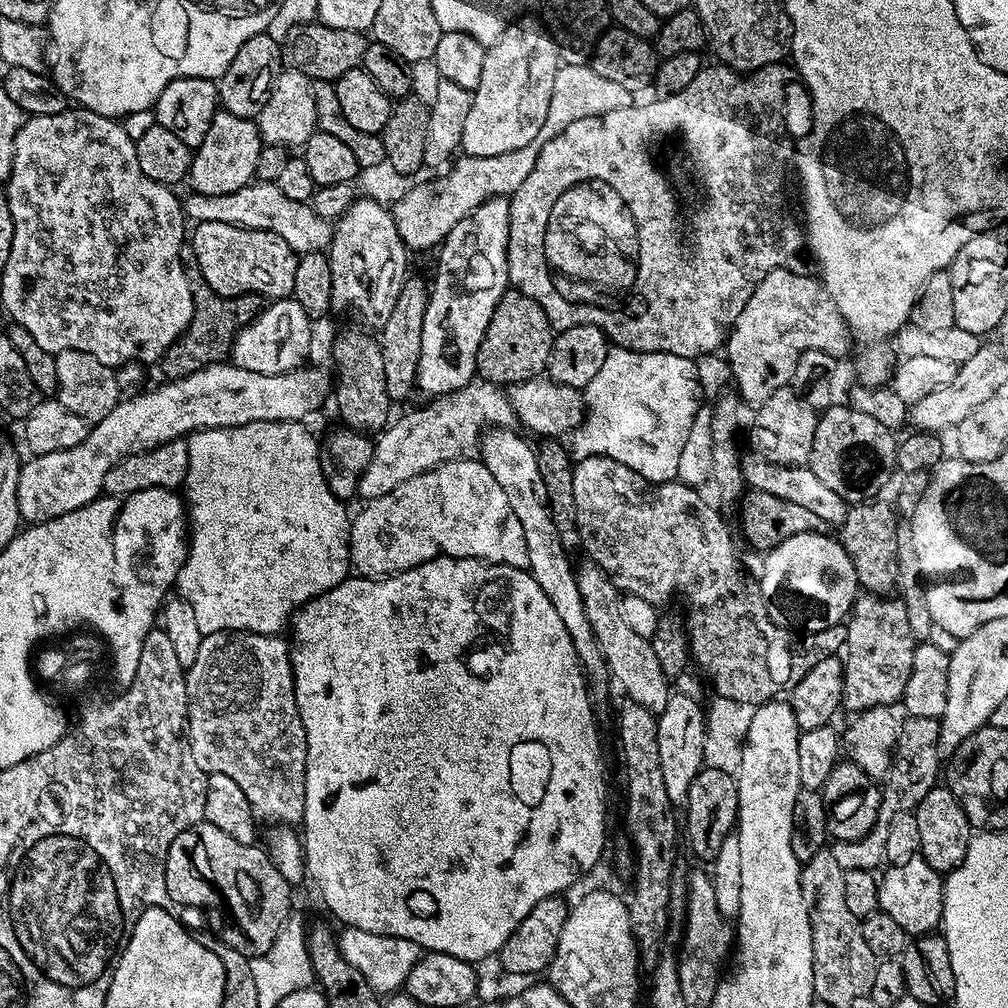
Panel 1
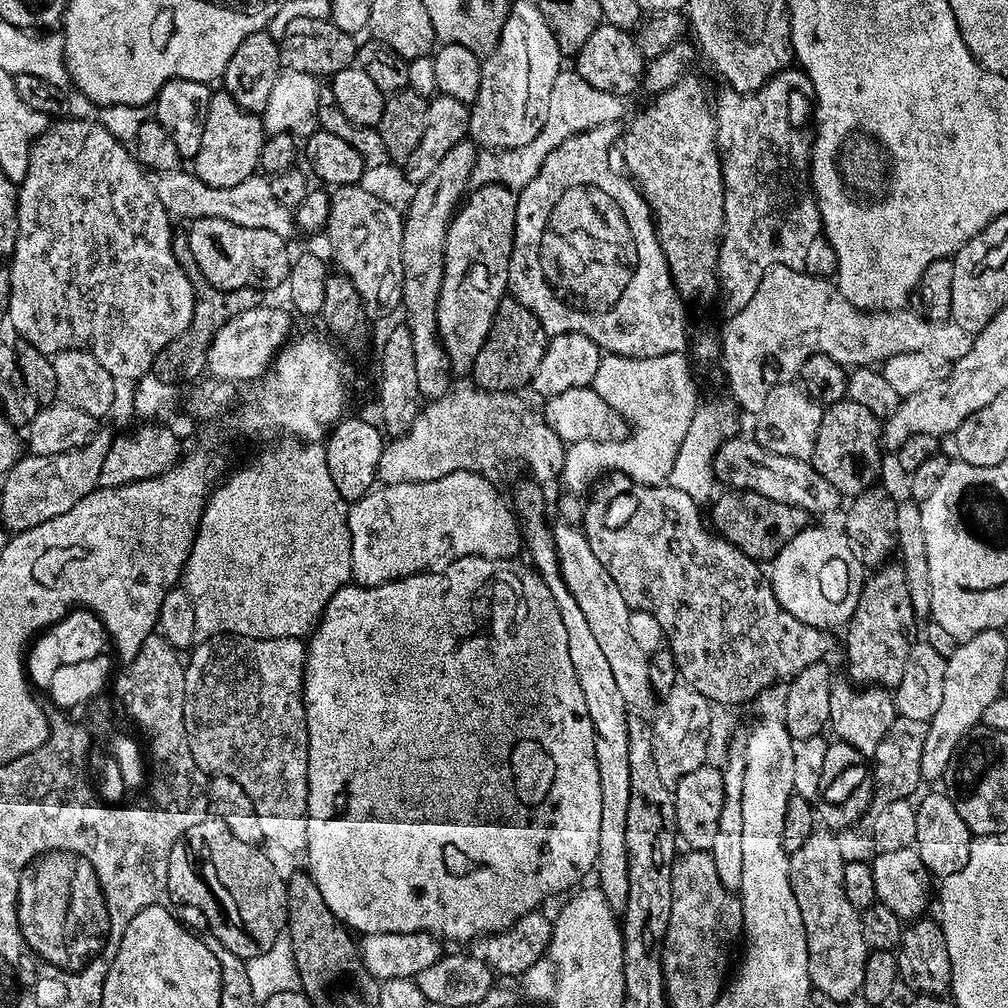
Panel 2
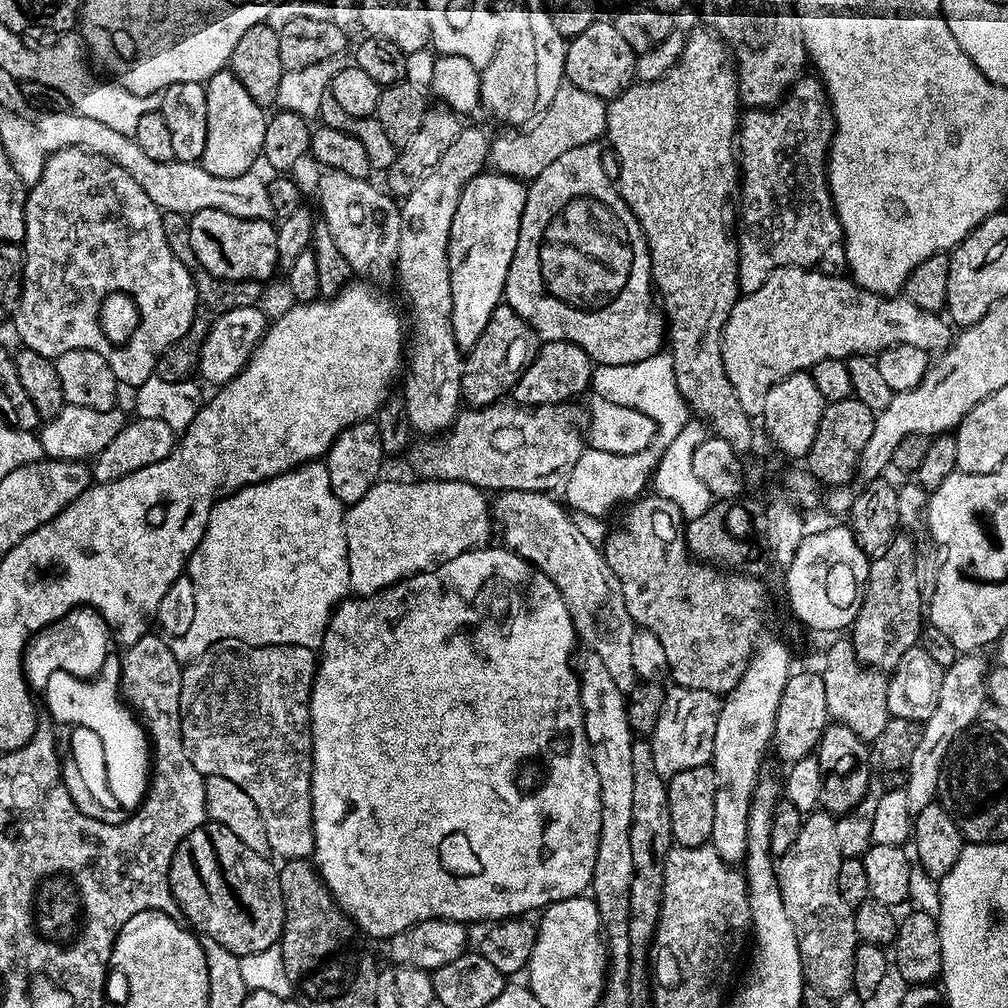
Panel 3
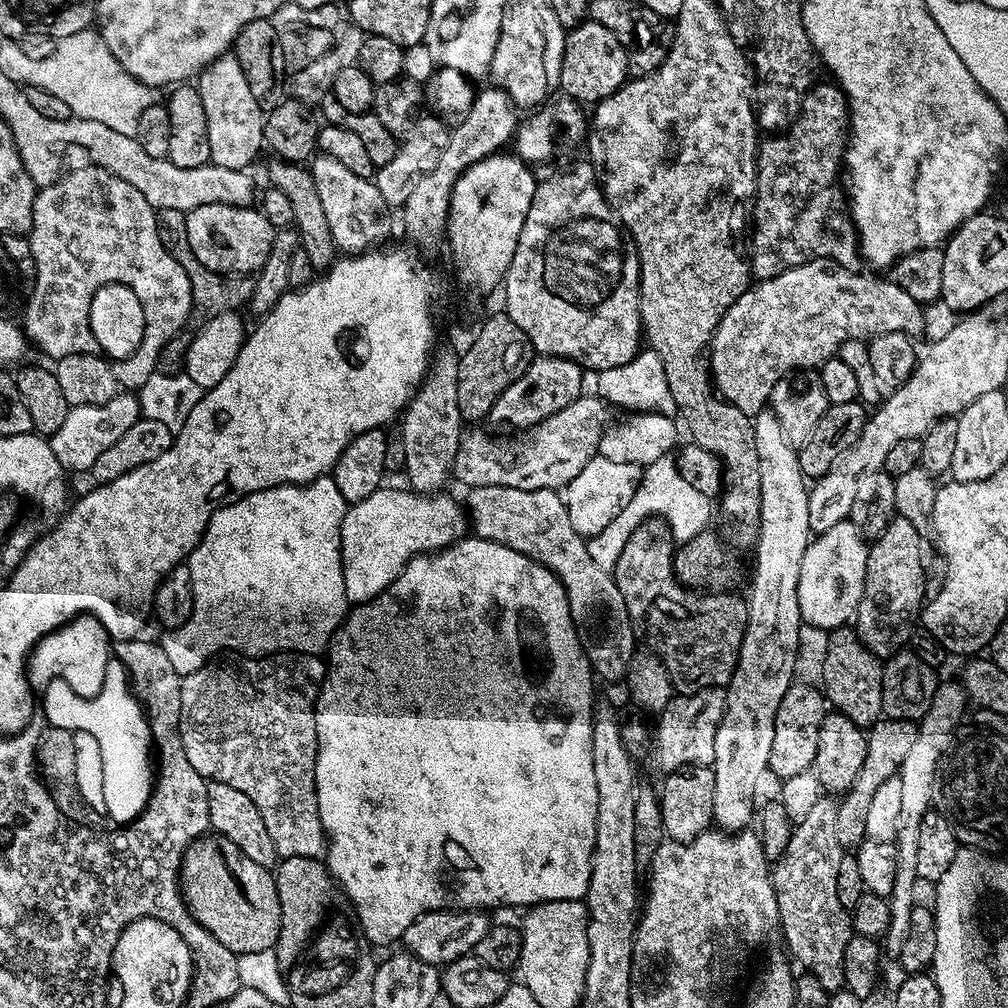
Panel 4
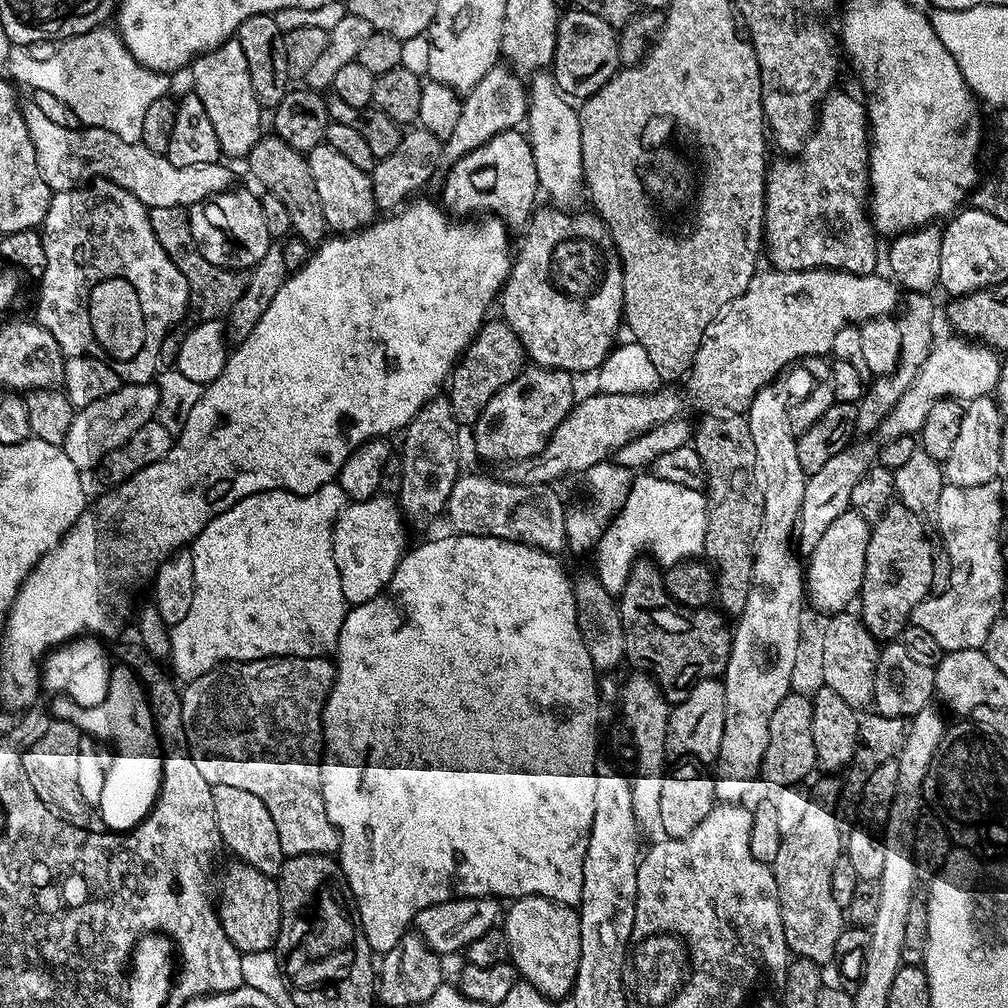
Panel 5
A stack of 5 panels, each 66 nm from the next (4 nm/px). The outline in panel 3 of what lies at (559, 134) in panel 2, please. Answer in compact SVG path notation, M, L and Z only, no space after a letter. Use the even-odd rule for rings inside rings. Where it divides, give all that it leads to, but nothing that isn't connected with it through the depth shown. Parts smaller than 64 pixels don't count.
M564 82L535 123L523 130L508 130L505 136L497 135L493 139L488 152L489 167L503 176L531 182L554 162L554 158L566 154L566 150L597 143L605 135L607 113L607 103L599 96L586 94L586 90L578 90L578 86Z

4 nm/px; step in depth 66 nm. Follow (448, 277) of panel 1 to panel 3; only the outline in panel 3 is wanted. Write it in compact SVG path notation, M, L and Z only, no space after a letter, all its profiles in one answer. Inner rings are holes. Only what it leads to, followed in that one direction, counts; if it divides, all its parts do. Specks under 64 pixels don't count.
M485 170L471 180L458 198L454 222L450 226L450 290L452 291L452 329L462 350L473 348L490 322L490 314L502 302L506 274L518 246L520 215L526 206L528 190L523 180Z

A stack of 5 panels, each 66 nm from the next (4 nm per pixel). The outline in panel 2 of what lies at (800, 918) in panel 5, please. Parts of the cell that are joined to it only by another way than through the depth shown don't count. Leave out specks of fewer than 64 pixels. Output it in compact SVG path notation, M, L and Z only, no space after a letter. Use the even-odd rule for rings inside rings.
M814 830L810 838L802 846L802 850L791 853L788 862L790 886L794 898L798 898L799 910L802 913L804 929L807 932L808 977L815 991L826 994L838 1001L849 1000L864 987L864 967L870 951L862 938L860 912L846 899L846 890L842 890L842 870L845 862L842 854L838 854L838 842L835 835L828 830Z

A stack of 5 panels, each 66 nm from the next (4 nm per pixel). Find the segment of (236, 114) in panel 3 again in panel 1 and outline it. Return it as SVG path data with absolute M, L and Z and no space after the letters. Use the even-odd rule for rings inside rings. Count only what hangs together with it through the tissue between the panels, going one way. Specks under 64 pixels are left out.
M217 110L212 119L212 127L206 138L202 138L202 146L195 149L190 173L191 191L200 192L204 196L230 194L253 183L262 147L260 129L252 120Z

